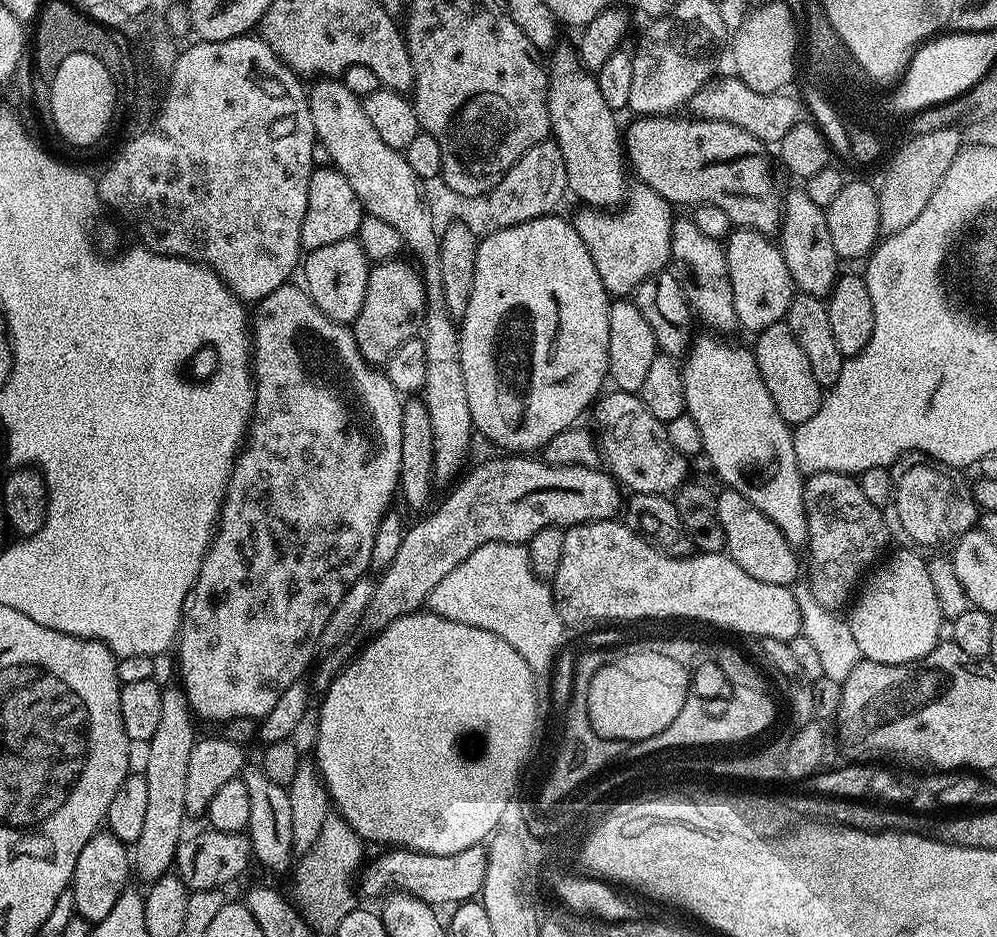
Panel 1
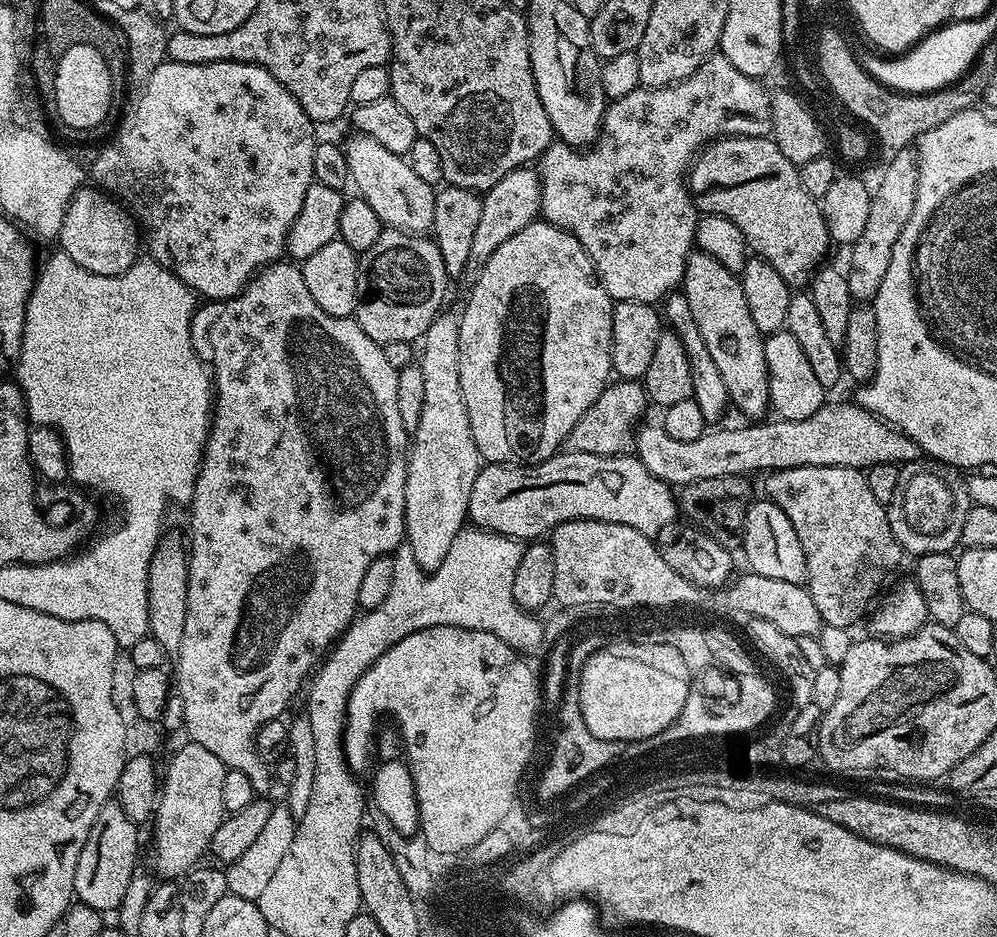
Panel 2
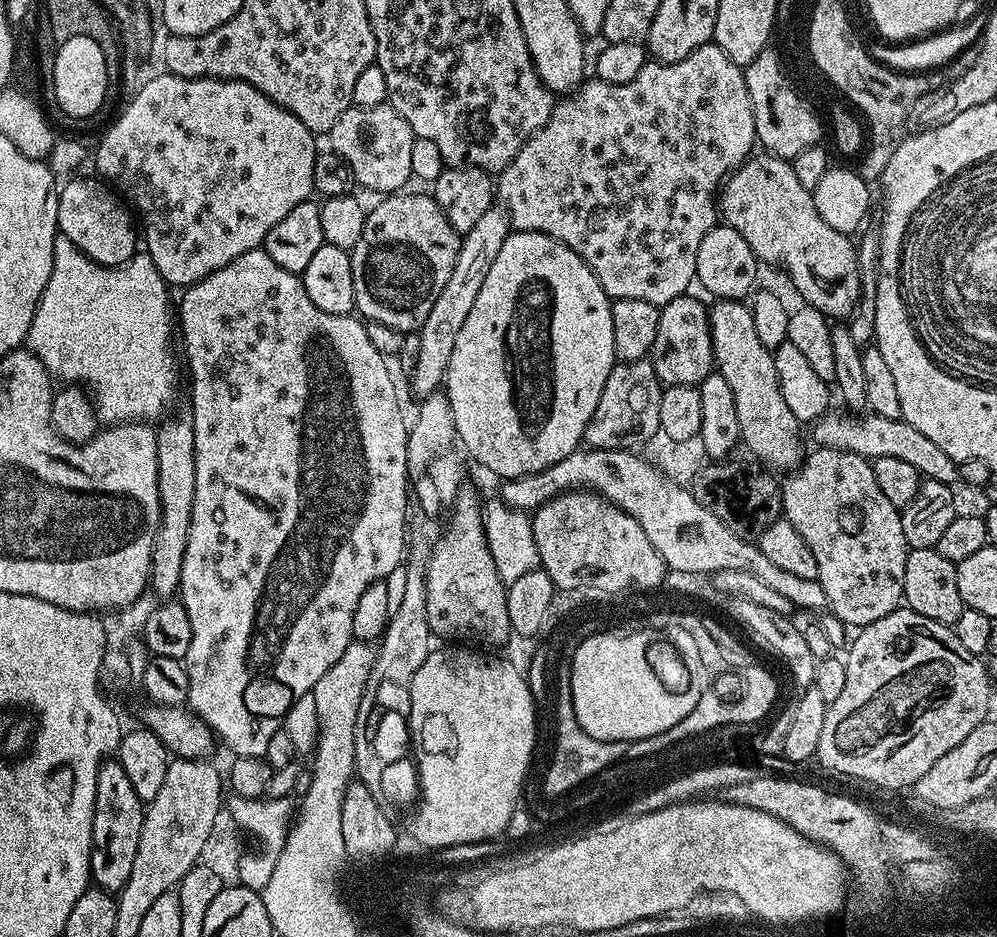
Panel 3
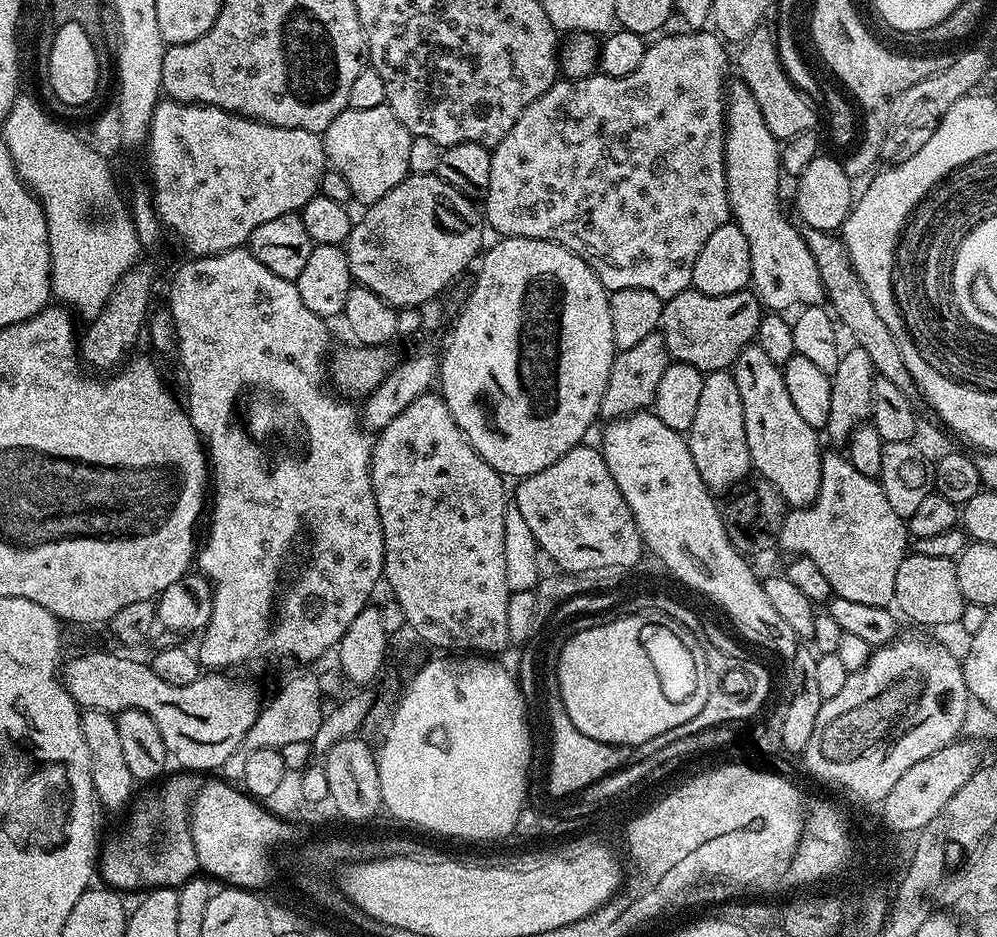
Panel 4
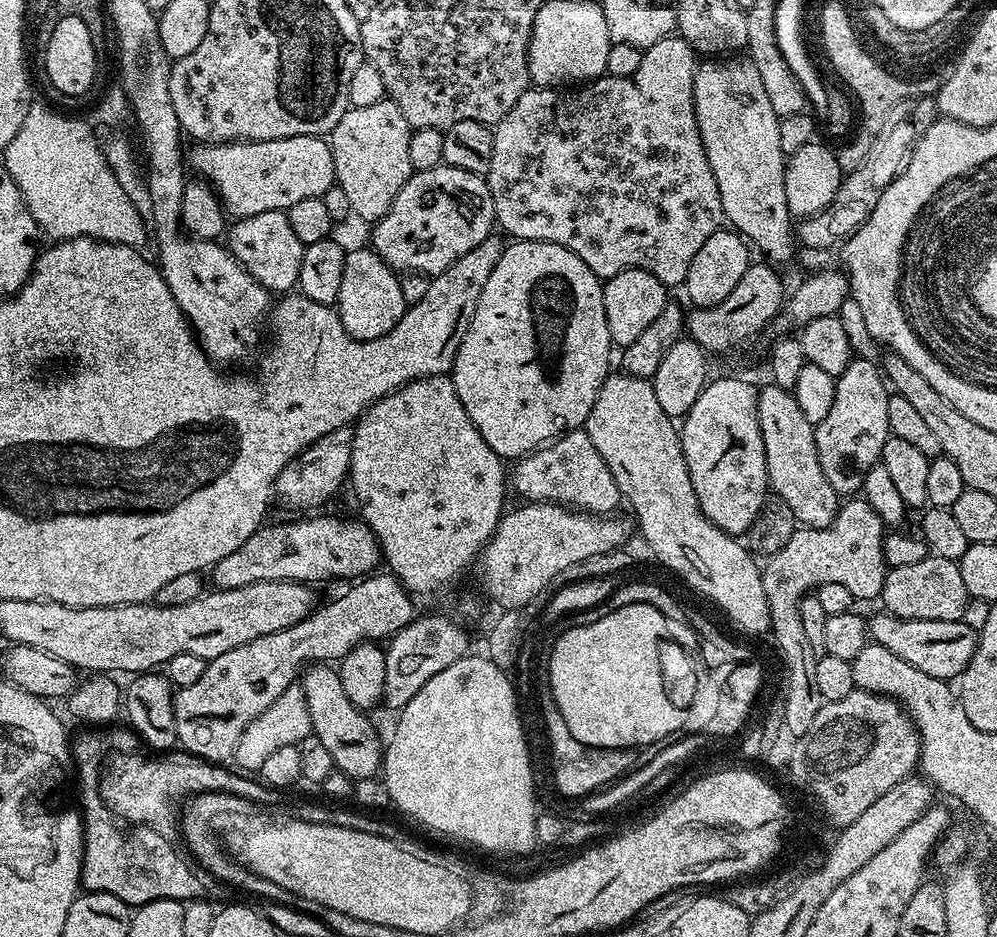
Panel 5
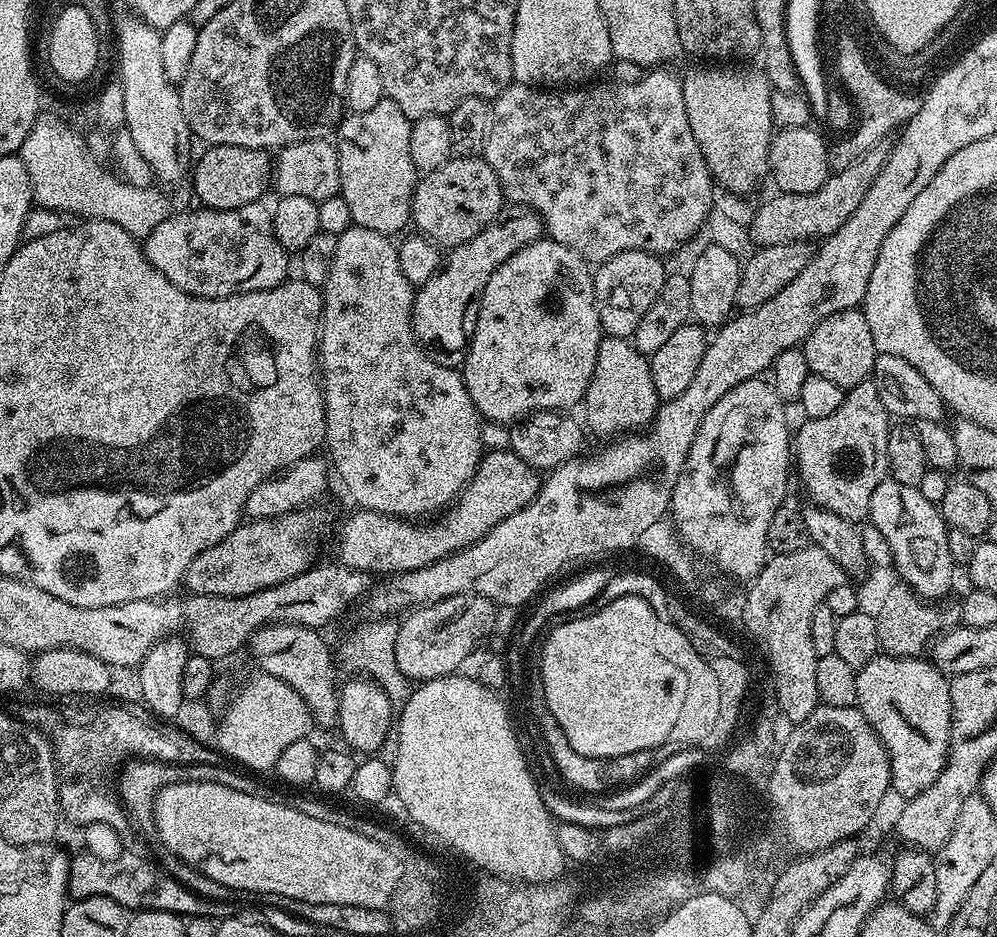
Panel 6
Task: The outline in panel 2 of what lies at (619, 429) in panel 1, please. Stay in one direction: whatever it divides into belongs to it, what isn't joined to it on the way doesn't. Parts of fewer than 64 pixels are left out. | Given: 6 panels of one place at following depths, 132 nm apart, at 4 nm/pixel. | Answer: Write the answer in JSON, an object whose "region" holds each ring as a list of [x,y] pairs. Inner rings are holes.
{"region":[[[826,402],[817,412],[810,414],[810,418],[772,418],[769,424],[764,423],[752,422],[747,425],[749,428],[720,426],[706,430],[702,438],[694,438],[694,442],[678,442],[678,438],[670,438],[662,426],[656,425],[655,428],[645,423],[635,433],[634,452],[654,478],[670,486],[683,486],[702,478],[747,477],[748,472],[767,473],[798,466],[846,466],[867,470],[879,464],[911,464],[922,456],[919,446],[904,432],[867,412],[856,402]]]}

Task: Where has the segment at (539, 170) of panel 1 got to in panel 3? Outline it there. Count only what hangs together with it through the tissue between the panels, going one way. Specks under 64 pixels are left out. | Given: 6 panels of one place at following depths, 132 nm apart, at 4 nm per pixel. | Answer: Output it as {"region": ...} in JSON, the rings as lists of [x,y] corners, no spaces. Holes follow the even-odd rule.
{"region":[[[492,207],[491,210],[482,214],[478,222],[470,231],[463,233],[460,242],[458,258],[455,259],[454,268],[450,272],[449,281],[442,286],[433,309],[426,316],[426,322],[418,330],[419,350],[418,361],[410,370],[410,386],[417,395],[417,399],[424,399],[432,392],[439,391],[443,385],[444,376],[448,372],[450,356],[453,354],[455,339],[458,338],[459,330],[466,322],[478,293],[486,282],[486,276],[490,272],[494,258],[502,248],[503,242],[508,236],[510,225],[507,213],[499,207]]]}

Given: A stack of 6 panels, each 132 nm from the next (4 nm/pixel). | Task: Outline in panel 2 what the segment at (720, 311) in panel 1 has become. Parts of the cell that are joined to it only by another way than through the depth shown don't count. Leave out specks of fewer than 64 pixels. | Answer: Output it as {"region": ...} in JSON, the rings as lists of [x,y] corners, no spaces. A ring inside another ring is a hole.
{"region":[[[694,250],[688,255],[682,291],[686,302],[690,302],[690,314],[694,314],[694,322],[698,326],[698,334],[702,334],[702,342],[710,349],[710,355],[722,373],[722,382],[726,382],[728,398],[733,409],[737,408],[747,419],[752,422],[759,421],[765,411],[769,411],[768,395],[770,382],[766,374],[766,356],[764,354],[765,333],[754,326],[754,318],[750,318],[750,306],[746,306],[746,294],[741,277],[737,273],[726,270],[722,262],[710,258],[710,254]]]}

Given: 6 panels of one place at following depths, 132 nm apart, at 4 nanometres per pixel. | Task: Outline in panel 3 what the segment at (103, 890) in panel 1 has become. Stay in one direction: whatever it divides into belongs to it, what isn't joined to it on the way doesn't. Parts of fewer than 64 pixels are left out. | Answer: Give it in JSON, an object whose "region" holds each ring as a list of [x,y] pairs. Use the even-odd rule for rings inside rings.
{"region":[[[105,759],[96,775],[94,794],[90,876],[95,887],[116,894],[126,886],[130,870],[134,867],[134,854],[138,854],[138,838],[142,838],[145,807],[145,801],[140,800],[138,794],[134,794],[134,786],[131,785],[126,770],[122,770],[119,759]]]}

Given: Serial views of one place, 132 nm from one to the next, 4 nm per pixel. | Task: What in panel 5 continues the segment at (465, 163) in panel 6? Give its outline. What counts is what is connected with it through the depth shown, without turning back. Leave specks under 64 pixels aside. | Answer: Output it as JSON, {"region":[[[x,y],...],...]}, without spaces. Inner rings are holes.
{"region":[[[441,163],[437,168],[413,171],[412,176],[398,190],[390,210],[378,221],[371,225],[372,241],[370,247],[389,268],[400,274],[419,274],[433,277],[444,272],[462,254],[474,250],[483,240],[489,239],[494,232],[494,202],[488,189],[488,181],[484,176],[479,176],[466,170],[451,168],[449,164]]]}

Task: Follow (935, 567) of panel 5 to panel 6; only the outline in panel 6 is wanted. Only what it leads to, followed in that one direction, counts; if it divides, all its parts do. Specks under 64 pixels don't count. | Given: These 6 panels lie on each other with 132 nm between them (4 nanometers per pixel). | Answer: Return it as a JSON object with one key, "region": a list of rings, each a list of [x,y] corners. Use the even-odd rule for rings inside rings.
{"region":[[[896,582],[893,588],[885,590],[884,597],[880,600],[880,609],[875,609],[874,612],[881,649],[890,656],[923,657],[942,630],[960,624],[959,603],[948,603],[926,601],[907,584]]]}

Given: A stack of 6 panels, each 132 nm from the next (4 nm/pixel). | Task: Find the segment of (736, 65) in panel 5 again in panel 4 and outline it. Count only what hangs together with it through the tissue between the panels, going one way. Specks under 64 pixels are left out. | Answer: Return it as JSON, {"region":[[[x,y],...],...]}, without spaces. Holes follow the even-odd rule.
{"region":[[[741,80],[729,85],[730,109],[726,118],[724,140],[724,165],[726,166],[727,196],[729,211],[733,221],[742,230],[746,242],[750,247],[751,278],[750,284],[761,305],[772,312],[787,312],[786,310],[807,307],[821,307],[827,296],[818,274],[817,263],[810,254],[809,246],[805,242],[803,233],[794,228],[793,224],[784,216],[782,206],[778,200],[782,169],[780,167],[779,143],[770,134],[766,124],[762,121],[762,114],[758,104],[754,101],[748,87]]]}

